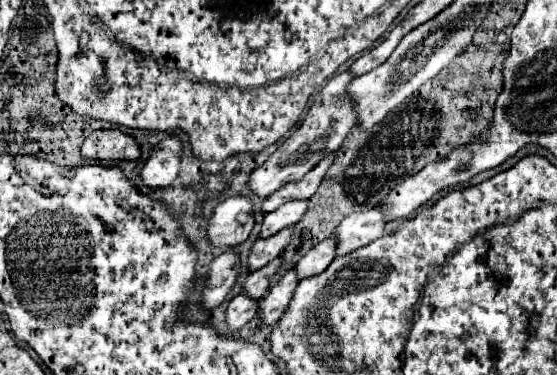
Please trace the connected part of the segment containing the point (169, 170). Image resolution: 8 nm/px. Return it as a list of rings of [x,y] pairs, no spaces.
[[[168,136],[158,146],[154,146],[140,170],[142,182],[154,190],[170,186],[180,170],[180,150],[182,144],[176,136]]]

